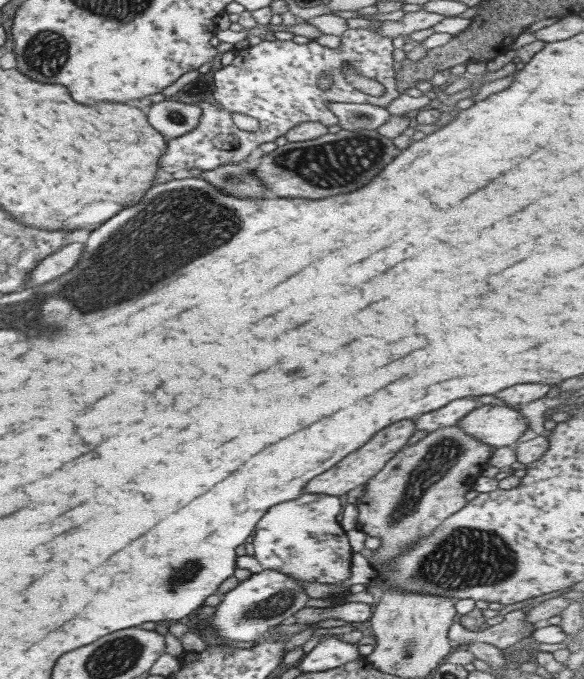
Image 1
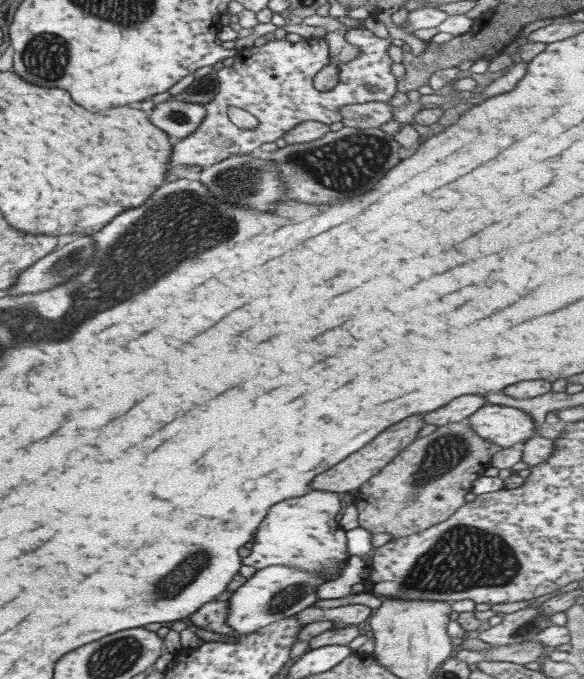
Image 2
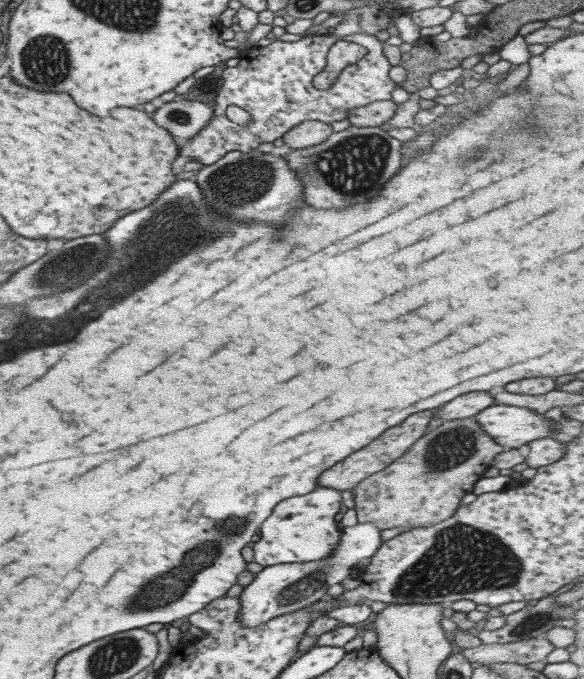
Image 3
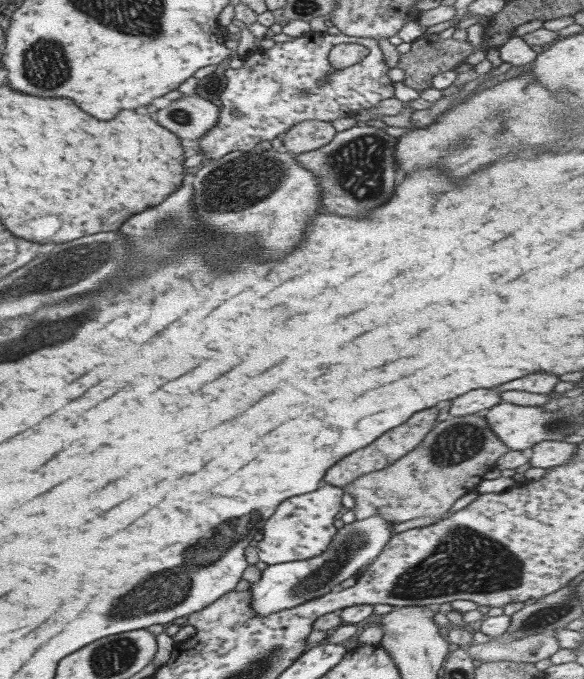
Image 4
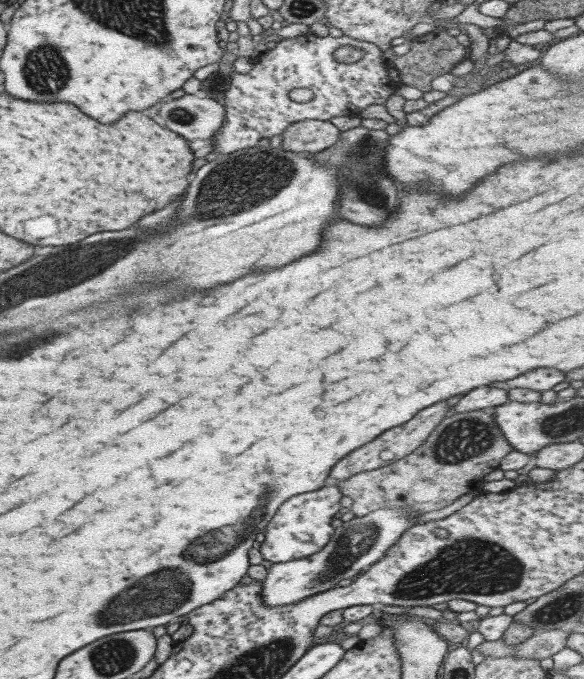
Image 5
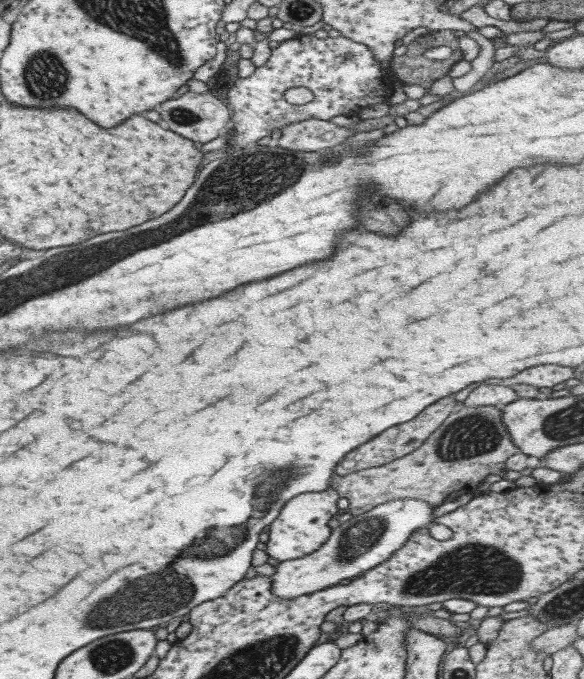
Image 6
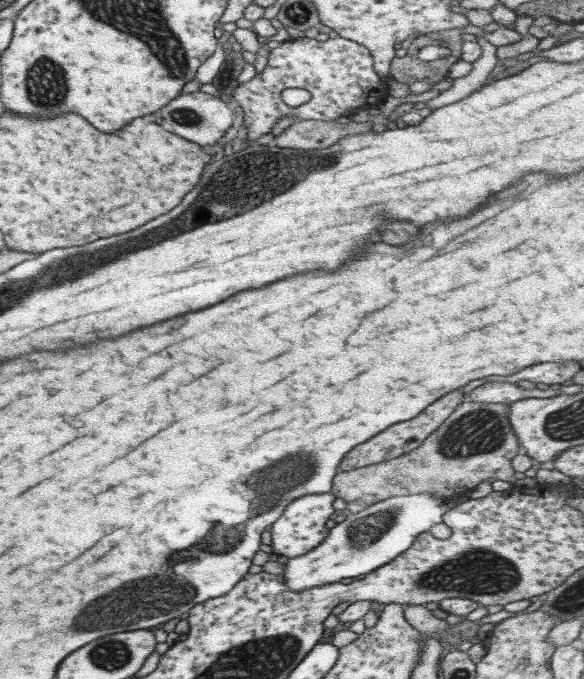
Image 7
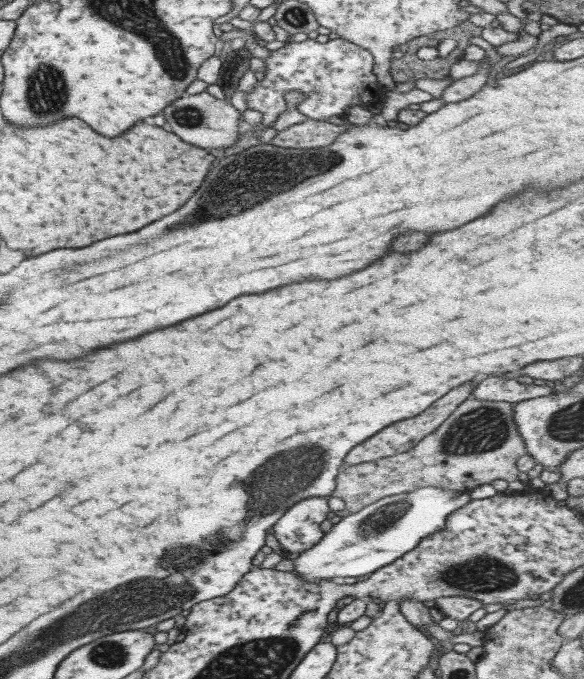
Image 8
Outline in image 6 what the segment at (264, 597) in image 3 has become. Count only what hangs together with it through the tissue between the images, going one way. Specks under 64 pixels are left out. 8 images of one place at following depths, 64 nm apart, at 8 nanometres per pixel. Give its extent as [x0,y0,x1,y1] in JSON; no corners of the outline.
[270,498,436,600]

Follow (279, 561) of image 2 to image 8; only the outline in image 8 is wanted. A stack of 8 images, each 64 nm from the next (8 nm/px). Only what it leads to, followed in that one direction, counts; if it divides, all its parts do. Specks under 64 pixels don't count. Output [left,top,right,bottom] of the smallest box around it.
[273,497,329,552]

